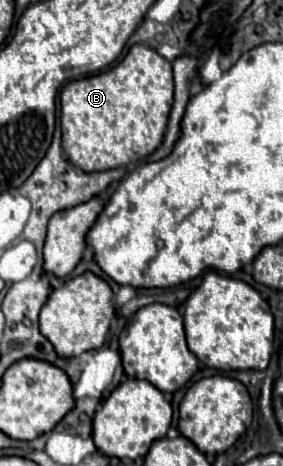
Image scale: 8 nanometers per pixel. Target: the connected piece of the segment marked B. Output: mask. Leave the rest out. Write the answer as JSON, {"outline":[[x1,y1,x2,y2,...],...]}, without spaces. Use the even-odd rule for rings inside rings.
{"outline":[[132,45,128,55,112,69,74,79,62,89,62,149,86,173,138,163,160,147,172,101,172,63,148,45]]}

